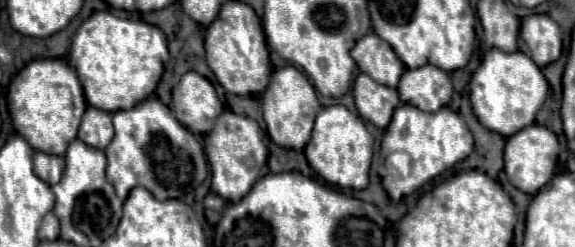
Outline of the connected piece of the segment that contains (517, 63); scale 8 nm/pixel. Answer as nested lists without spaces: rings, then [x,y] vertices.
[[[500,49],[486,51],[468,87],[470,87],[472,111],[478,117],[478,121],[486,129],[500,133],[502,137],[510,137],[516,131],[532,125],[548,93],[548,81],[544,79],[540,69],[536,67],[536,63],[532,63],[528,55],[520,51],[504,53]]]

